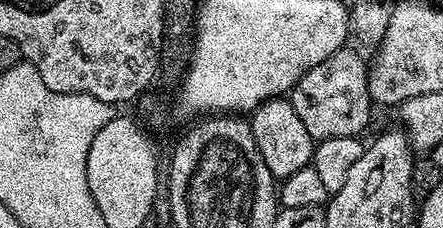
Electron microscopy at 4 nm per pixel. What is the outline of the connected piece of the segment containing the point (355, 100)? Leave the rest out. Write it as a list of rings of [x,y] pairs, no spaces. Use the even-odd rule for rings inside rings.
[[[351,45],[337,49],[337,53],[325,57],[321,65],[313,65],[313,69],[309,69],[309,73],[305,73],[305,77],[301,77],[301,81],[297,81],[289,93],[293,109],[297,109],[297,117],[301,117],[309,137],[316,141],[329,137],[359,137],[364,134],[362,131],[371,119],[373,104],[367,81],[369,63],[358,53],[360,54]]]

